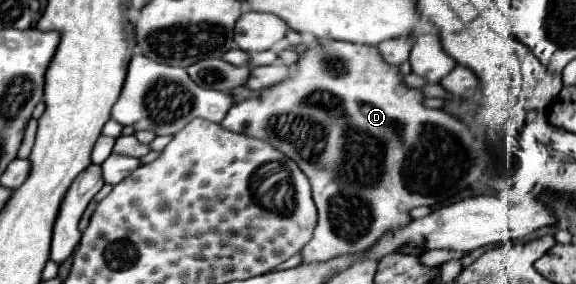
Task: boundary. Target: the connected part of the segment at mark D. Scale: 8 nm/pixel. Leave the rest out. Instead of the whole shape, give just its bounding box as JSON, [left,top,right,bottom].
[221,40,491,264]

